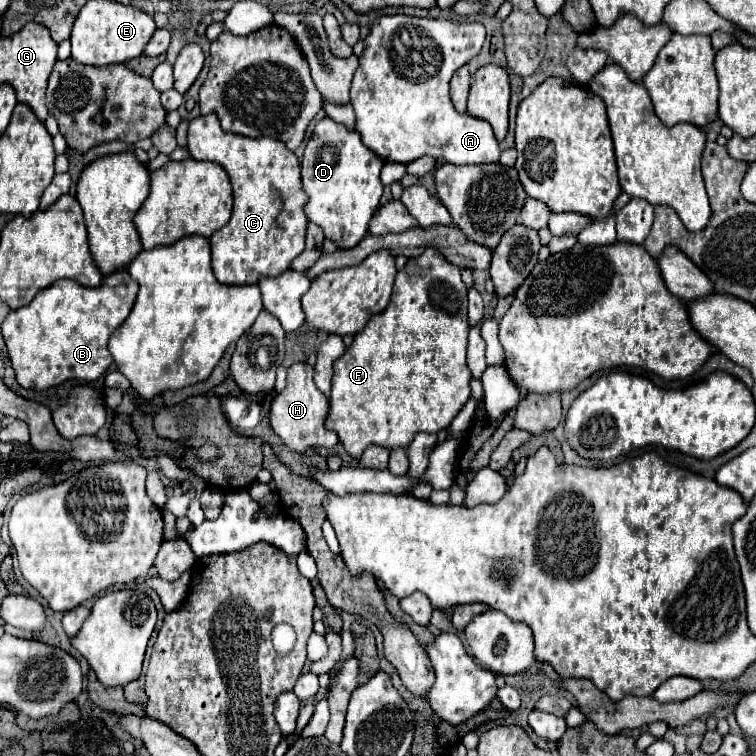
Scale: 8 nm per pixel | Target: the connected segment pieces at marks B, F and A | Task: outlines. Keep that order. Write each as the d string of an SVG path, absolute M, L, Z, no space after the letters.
M127 270L106 276L101 288L87 288L75 280L57 280L41 290L31 304L9 312L3 322L3 338L19 386L39 392L67 380L99 380L113 364L107 340L129 316L137 290L139 286Z
M427 248L421 256L417 258L411 258L407 262L407 266L397 274L397 280L395 280L395 288L393 288L393 296L391 296L391 302L387 306L385 312L381 312L379 316L371 316L371 320L367 322L367 326L355 336L353 344L345 350L345 354L341 358L335 360L333 368L335 368L335 374L333 374L333 390L331 390L331 396L329 396L329 414L327 414L327 420L325 420L325 428L337 432L339 436L339 442L343 444L345 452L351 456L351 458L361 458L363 450L371 444L377 444L377 446L383 446L387 450L393 450L393 448L405 448L415 434L419 432L439 432L441 428L447 428L451 424L451 420L457 416L457 412L463 408L463 404L469 400L471 396L471 388L469 388L469 382L471 382L471 372L467 368L467 362L465 362L465 356L467 356L467 334L469 334L469 328L467 328L467 316L465 316L465 300L467 300L467 288L465 284L461 282L461 272L457 266L453 266L451 262L447 262L437 250L433 248Z
M397 14L397 16L381 16L377 22L371 24L369 34L365 36L365 48L363 54L359 58L359 68L353 76L353 84L351 84L351 104L355 110L355 130L361 134L361 142L373 150L381 160L385 162L401 162L401 164L409 164L411 160L417 160L425 154L439 158L443 162L451 162L451 164L491 164L491 162L499 162L499 142L491 130L491 124L479 118L473 118L469 114L459 114L449 98L449 80L453 76L453 72L457 68L461 68L463 64L467 64L471 58L475 58L485 42L485 26L479 22L459 22L459 20L445 20L445 18L417 18L417 16L405 16L405 14Z

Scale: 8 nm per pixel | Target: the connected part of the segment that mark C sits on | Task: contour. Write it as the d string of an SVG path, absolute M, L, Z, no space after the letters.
M207 114L191 120L189 124L189 154L195 160L211 160L225 168L231 178L233 191L233 209L231 220L217 230L209 242L213 252L213 272L221 284L237 286L237 284L257 284L259 276L279 276L289 270L293 258L305 248L305 228L307 216L303 206L307 204L307 196L301 188L301 168L297 156L285 148L285 144L273 138L245 138L233 132L225 132L217 120L217 116Z

